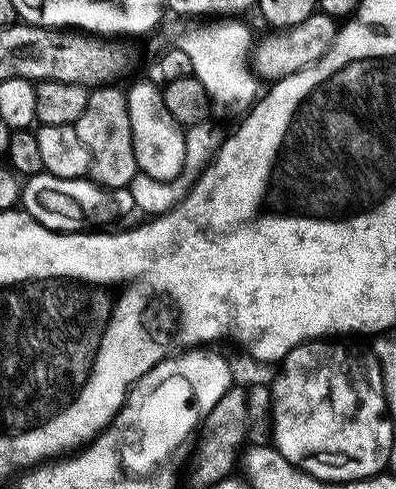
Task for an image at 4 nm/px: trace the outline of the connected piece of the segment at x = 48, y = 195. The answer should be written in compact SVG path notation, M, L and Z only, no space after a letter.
M39 172L28 177L21 186L20 203L22 209L30 214L39 225L55 231L76 231L79 224L77 219L82 217L98 225L107 224L136 209L131 190L126 188L104 189L90 179L82 180L61 179L47 172Z

